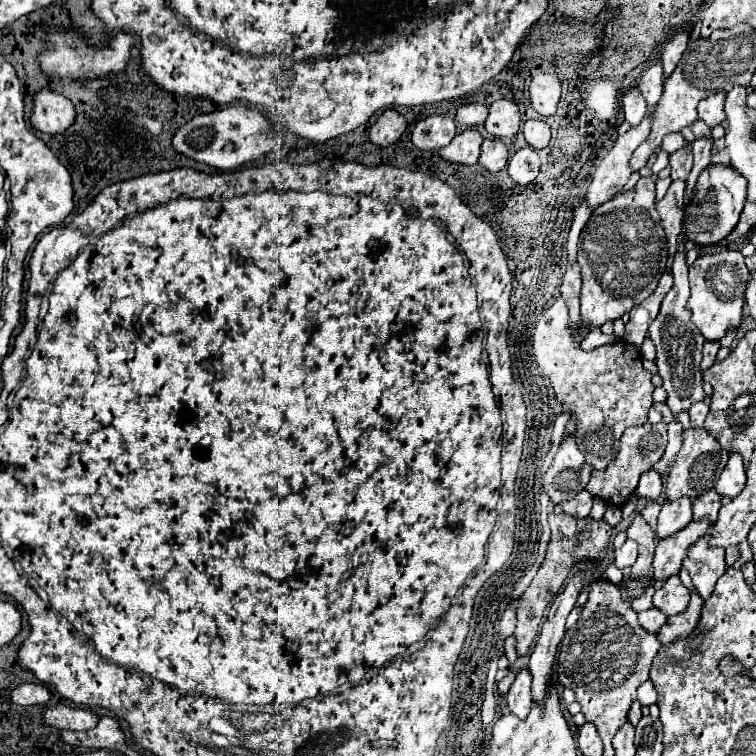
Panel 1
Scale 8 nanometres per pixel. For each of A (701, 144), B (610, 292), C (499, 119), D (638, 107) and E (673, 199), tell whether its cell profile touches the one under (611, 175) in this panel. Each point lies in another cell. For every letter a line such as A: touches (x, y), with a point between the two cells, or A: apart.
A: apart
B: touches (604, 202)
C: apart
D: touches (641, 121)
E: apart

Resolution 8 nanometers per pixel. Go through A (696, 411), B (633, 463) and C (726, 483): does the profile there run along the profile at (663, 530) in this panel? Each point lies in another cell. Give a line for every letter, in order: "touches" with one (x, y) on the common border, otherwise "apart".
A: apart
B: apart
C: apart

